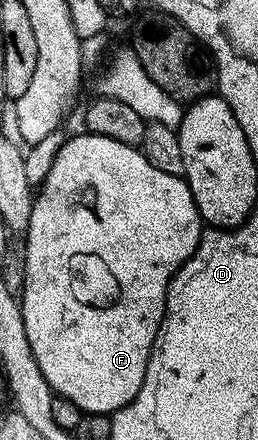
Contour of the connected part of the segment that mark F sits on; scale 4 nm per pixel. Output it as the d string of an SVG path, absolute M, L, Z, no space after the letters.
M79 134L80 136L69 135L64 141L62 150L58 150L58 158L54 158L54 166L50 166L50 174L46 174L44 183L39 185L38 191L35 193L32 202L32 213L30 214L30 226L26 233L28 241L24 244L24 293L19 293L18 299L20 301L20 313L22 314L22 322L26 330L26 338L30 344L30 350L34 356L34 362L38 364L38 370L42 372L42 378L46 378L46 382L52 387L53 393L58 396L65 396L70 398L70 402L74 402L80 407L81 413L85 412L102 412L111 414L117 412L119 408L125 408L132 399L138 394L138 390L142 386L142 378L146 374L146 366L148 359L152 353L154 346L154 338L160 329L160 323L164 317L164 307L166 306L166 294L168 293L168 283L172 281L172 275L176 273L194 254L194 250L198 246L200 237L202 235L202 221L194 198L190 194L188 184L185 180L178 176L171 176L170 174L162 174L162 170L158 170L154 166L150 166L150 162L144 157L143 152L139 147L131 144L123 144L122 142L114 142L114 138L106 138L105 136L93 136L91 134Z

